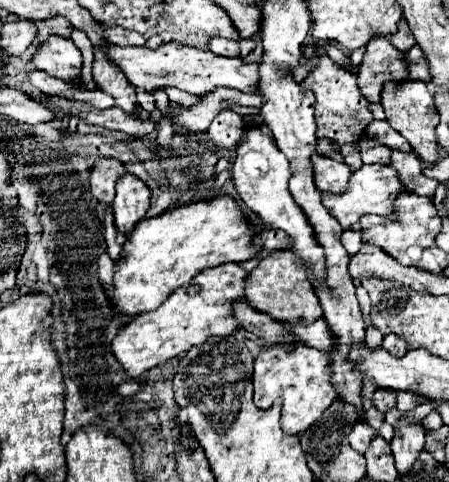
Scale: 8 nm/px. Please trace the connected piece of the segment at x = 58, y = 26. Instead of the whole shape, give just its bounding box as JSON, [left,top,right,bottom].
[34,17,72,41]

